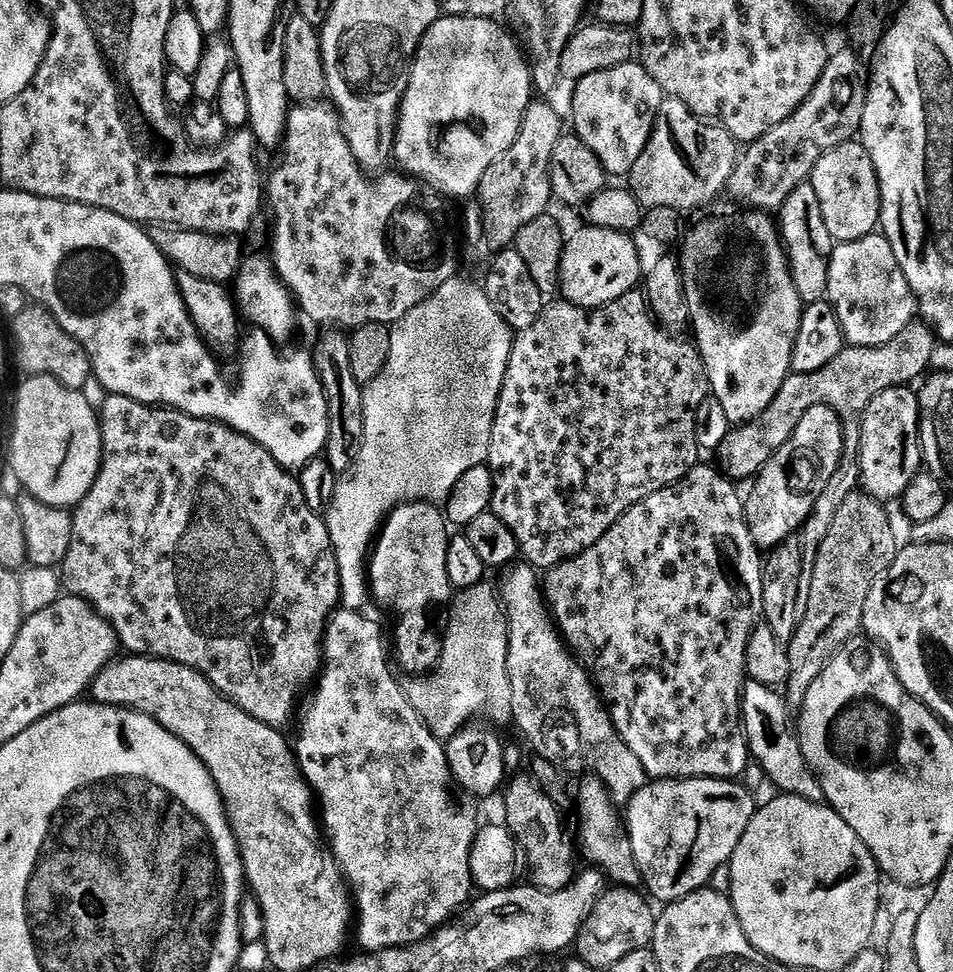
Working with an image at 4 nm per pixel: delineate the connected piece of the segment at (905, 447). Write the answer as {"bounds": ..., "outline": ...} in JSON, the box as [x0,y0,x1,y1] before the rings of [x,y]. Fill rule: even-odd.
{"bounds":[860,386,922,501],"outline":[[[908,386],[883,390],[865,410],[861,428],[860,484],[863,491],[876,501],[899,501],[922,472],[919,395]]]}

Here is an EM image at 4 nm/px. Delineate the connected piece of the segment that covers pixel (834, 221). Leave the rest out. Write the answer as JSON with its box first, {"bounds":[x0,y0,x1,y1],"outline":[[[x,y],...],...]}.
{"bounds":[810,142,880,242],"outline":[[[859,142],[841,145],[838,150],[831,151],[821,157],[811,175],[810,183],[817,191],[818,202],[821,203],[822,218],[836,242],[857,240],[863,236],[873,235],[880,223],[880,183],[874,170],[874,162],[870,154]]]}

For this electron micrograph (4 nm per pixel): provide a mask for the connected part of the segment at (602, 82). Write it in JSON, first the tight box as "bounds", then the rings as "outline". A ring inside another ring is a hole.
{"bounds":[572,62,665,177],"outline":[[[629,62],[602,69],[575,81],[576,93],[572,96],[572,124],[575,135],[602,162],[609,177],[624,176],[631,173],[632,167],[642,158],[648,139],[652,136],[652,127],[656,125],[656,115],[660,104],[665,100],[664,91],[644,71],[640,62]]]}

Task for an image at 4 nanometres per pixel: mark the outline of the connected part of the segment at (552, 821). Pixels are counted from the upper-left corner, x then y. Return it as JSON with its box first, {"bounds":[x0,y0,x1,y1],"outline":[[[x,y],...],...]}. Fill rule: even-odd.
{"bounds":[503,774,578,892],"outline":[[[528,774],[512,776],[507,781],[503,796],[504,812],[508,815],[506,827],[515,836],[519,851],[525,857],[528,855],[528,864],[532,867],[531,883],[543,892],[560,892],[563,888],[569,888],[578,875],[575,864],[577,853],[573,837],[571,840],[567,830],[560,825],[559,806],[548,797],[551,795],[540,785],[540,781]]]}

